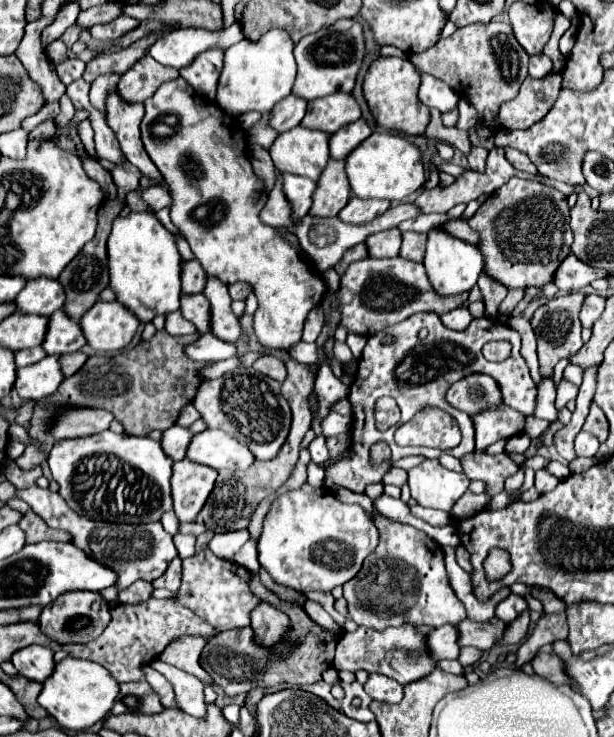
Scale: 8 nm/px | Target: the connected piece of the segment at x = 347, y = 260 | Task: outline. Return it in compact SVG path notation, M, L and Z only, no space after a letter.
M361 242L361 244L357 244L357 248L351 248L349 252L345 252L345 256L339 260L339 264L335 266L335 272L339 274L339 276L343 276L343 272L347 270L347 266L351 264L351 262L357 262L357 260L363 260L363 258L367 258L369 256L369 252L367 252L367 246Z

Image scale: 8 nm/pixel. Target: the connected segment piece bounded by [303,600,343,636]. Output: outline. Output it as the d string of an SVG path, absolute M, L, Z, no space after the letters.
M305 600L305 604L303 604L303 608L305 608L305 612L317 622L317 624L321 624L321 626L325 626L325 628L329 628L329 630L333 630L335 634L343 634L343 628L317 604L317 602L313 602L313 600Z

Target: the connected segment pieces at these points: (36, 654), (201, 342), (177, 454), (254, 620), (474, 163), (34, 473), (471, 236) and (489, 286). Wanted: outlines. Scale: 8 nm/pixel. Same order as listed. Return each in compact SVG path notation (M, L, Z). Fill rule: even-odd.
M45 646L23 648L21 652L15 652L11 660L13 660L13 666L19 670L21 676L35 680L35 682L43 682L55 670L53 650L45 648Z
M201 334L197 342L187 348L187 356L199 362L219 362L237 354L237 346L217 340L213 334Z
M173 426L169 430L163 432L163 438L161 438L161 444L165 448L165 454L173 460L183 460L185 458L185 452L189 448L189 442L193 438L193 432L189 428L183 428L183 426Z
M261 602L251 612L251 628L261 646L273 646L289 628L289 618L269 602Z
M474 146L471 149L467 159L469 162L469 168L473 171L484 172L486 165L486 158L488 151L480 146Z
M7 460L7 464L3 466L3 474L5 474L5 478L7 478L17 490L25 490L25 488L29 488L29 486L35 484L35 480L43 475L43 470L41 465L38 465L33 468L33 470L29 470L29 472L21 472L21 470L13 464L13 460Z
M453 220L453 222L445 224L443 228L447 232L453 232L453 236L457 236L457 238L469 242L469 244L479 244L479 240L481 240L479 234L473 228L469 228L469 224L465 220Z
M485 272L479 276L477 286L481 288L481 294L483 294L483 300L485 300L485 316L495 318L501 300L507 296L507 288L497 280L491 280Z

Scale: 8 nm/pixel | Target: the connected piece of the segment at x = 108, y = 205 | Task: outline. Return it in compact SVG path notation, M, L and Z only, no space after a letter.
M111 200L111 202L105 202L101 206L101 212L99 212L99 226L97 226L97 234L91 242L85 244L85 248L69 262L69 266L61 272L59 280L61 284L65 284L65 294L67 294L67 300L65 300L65 312L73 318L73 320L79 320L97 300L99 300L99 294L109 286L109 266L107 266L107 238L109 238L109 232L111 232L111 224L113 220L119 216L119 212L123 210L123 202L121 200Z

